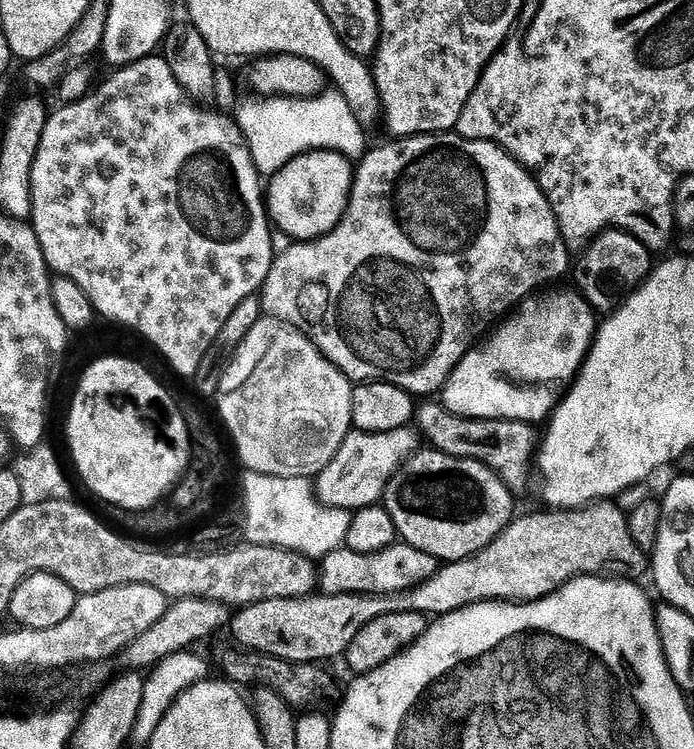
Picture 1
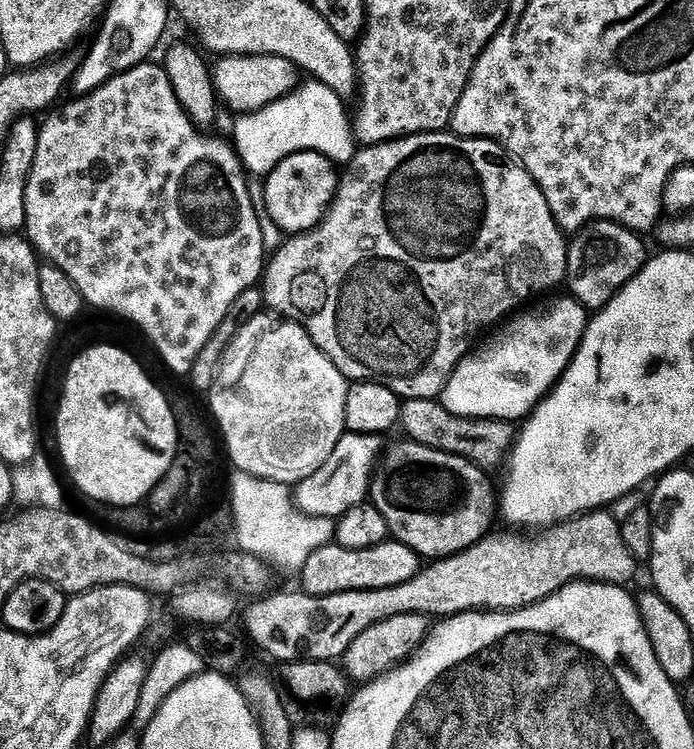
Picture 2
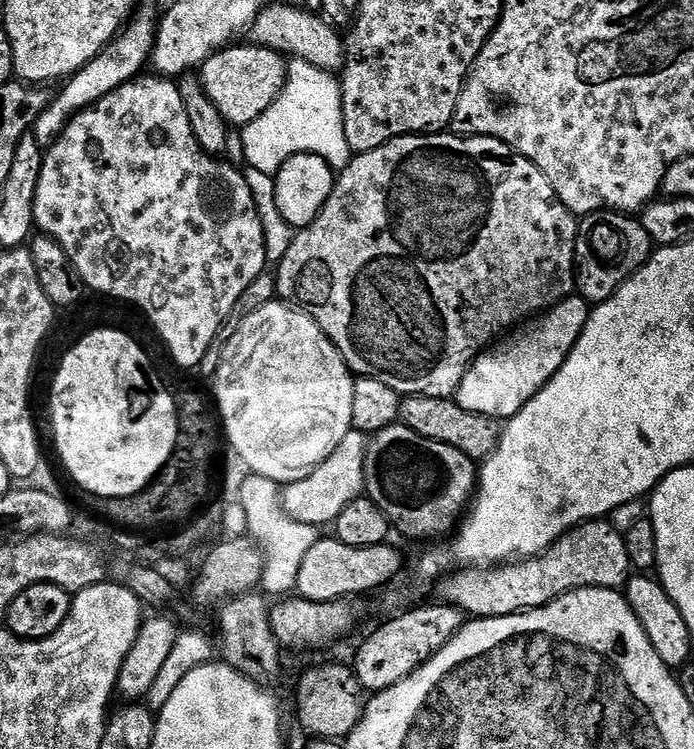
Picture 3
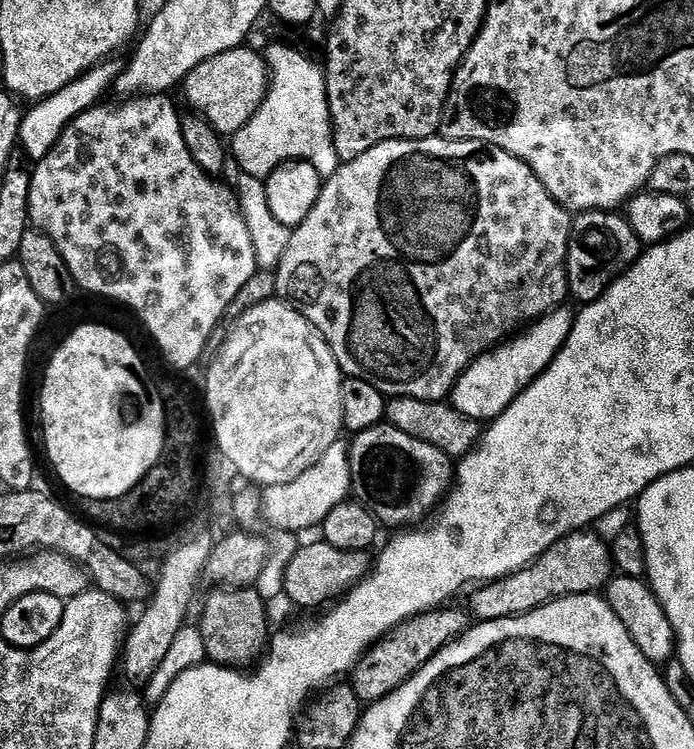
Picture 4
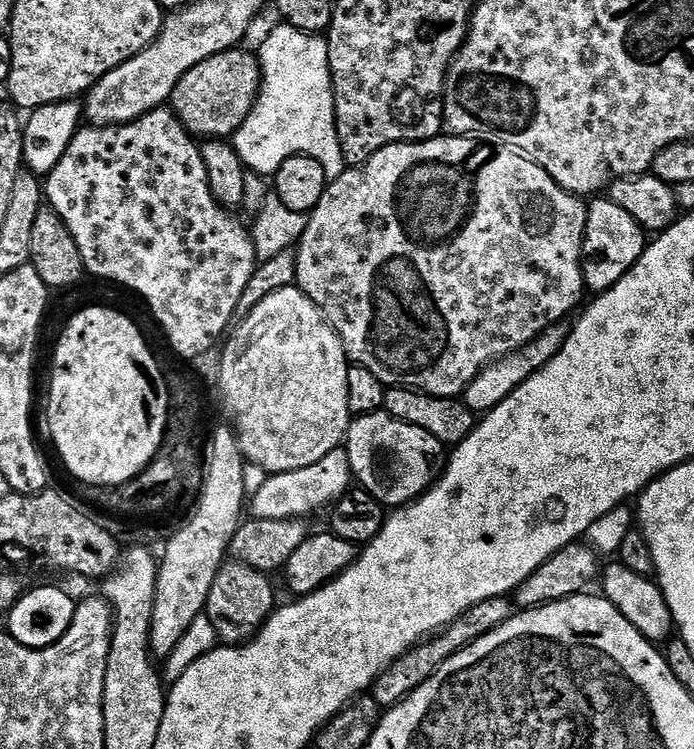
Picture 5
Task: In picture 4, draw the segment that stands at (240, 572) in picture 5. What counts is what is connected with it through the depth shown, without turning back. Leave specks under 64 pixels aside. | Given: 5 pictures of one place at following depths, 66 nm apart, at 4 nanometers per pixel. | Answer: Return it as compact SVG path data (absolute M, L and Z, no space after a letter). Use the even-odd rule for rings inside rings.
M255 587L216 588L204 604L204 617L198 627L204 633L208 647L207 659L225 666L248 666L265 655L270 643L268 632L268 604Z

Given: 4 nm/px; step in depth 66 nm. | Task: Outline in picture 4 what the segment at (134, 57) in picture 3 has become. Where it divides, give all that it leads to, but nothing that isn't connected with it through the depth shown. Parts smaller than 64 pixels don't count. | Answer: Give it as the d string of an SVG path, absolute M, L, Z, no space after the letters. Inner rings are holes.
M109 58L97 64L91 71L84 73L70 86L63 87L57 94L50 95L45 100L37 101L29 113L26 112L20 127L20 144L22 148L39 162L52 152L54 146L61 140L62 134L72 124L73 119L81 116L95 107L107 91L115 85L117 78L124 72L125 63L118 58Z

